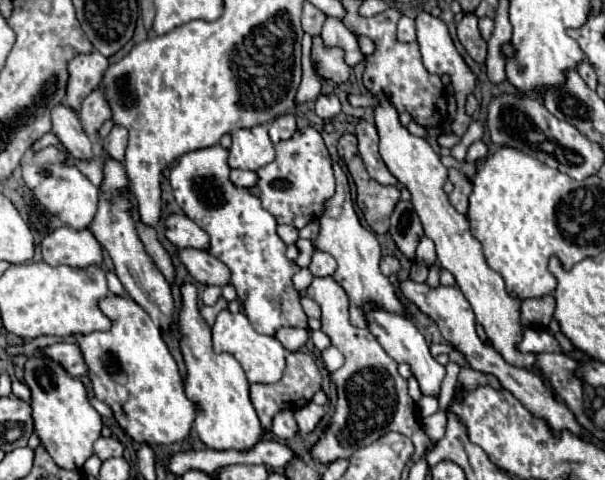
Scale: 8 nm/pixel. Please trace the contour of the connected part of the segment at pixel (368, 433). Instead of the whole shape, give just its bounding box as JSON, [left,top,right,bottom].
[307,278,431,464]

